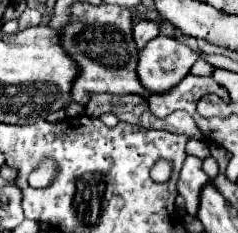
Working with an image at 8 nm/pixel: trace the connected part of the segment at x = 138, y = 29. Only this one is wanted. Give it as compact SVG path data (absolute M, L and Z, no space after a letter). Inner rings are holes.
M141 19L139 23L135 23L133 27L133 39L137 43L139 49L143 49L153 37L159 35L159 21L149 21L149 19Z

